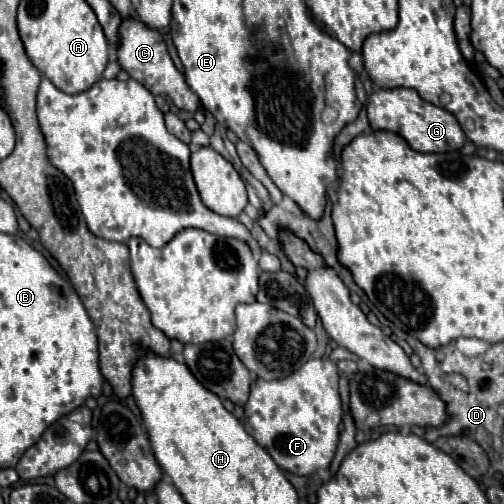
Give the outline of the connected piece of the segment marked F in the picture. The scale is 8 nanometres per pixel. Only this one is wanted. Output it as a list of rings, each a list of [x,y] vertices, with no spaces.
[[[311,358],[301,370],[287,376],[285,380],[255,380],[251,386],[251,396],[245,408],[245,430],[271,454],[279,468],[309,476],[317,470],[327,470],[337,444],[339,444],[339,424],[341,424],[341,398],[339,398],[339,370],[333,362]]]

